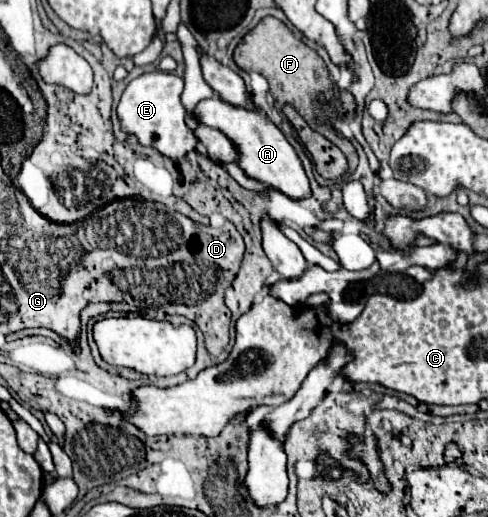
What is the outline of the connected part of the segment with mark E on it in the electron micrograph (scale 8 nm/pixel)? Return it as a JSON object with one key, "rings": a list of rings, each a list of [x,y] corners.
{"rings":[[[155,71],[135,77],[125,87],[117,107],[121,131],[125,131],[129,139],[137,139],[139,145],[149,145],[173,161],[183,159],[187,153],[195,151],[197,139],[187,127],[187,109],[181,103],[181,93],[183,79],[173,73]]]}

